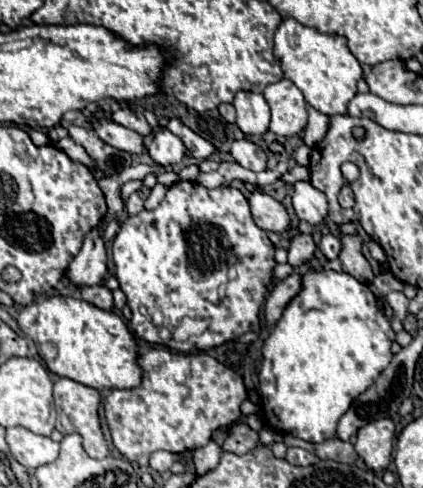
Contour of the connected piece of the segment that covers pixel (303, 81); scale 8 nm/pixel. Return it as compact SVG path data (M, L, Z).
M284 19L274 33L274 57L280 59L284 77L296 83L314 109L324 115L346 113L348 101L356 95L356 83L362 79L362 67L342 35L326 35L294 19Z

